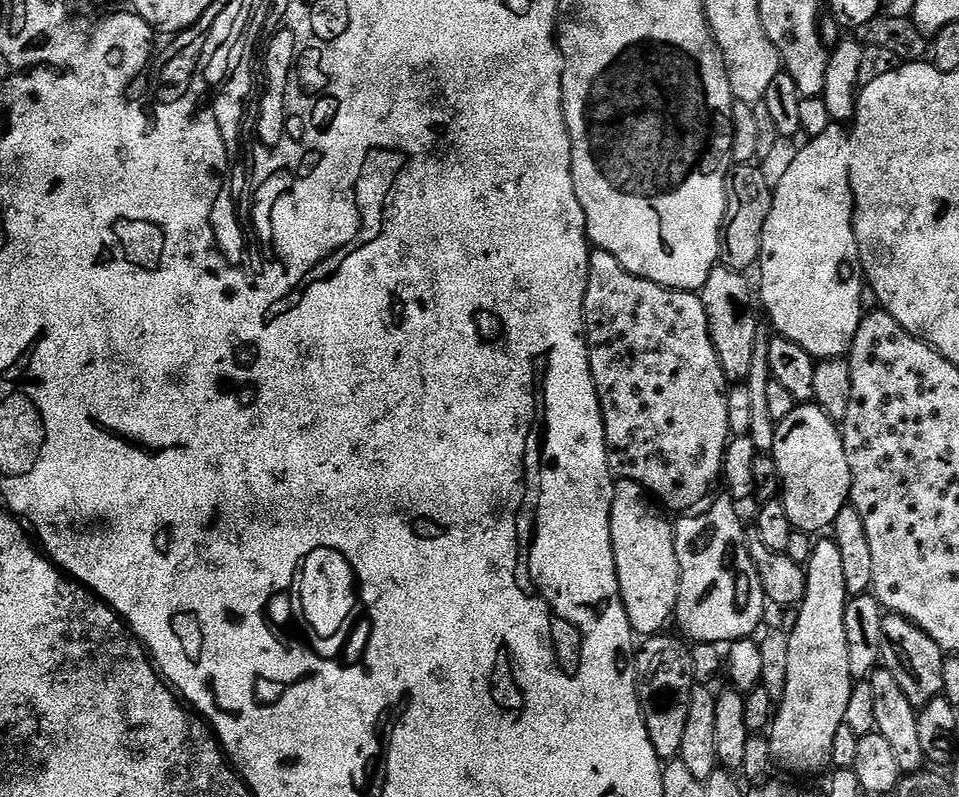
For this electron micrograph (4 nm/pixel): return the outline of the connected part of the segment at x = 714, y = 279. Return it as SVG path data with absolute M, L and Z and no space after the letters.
M717 266L713 268L710 278L706 278L704 287L699 289L698 295L702 306L706 310L708 319L708 329L710 338L714 342L714 350L718 354L718 362L722 362L722 370L726 374L729 382L747 381L750 374L750 366L754 363L754 346L756 345L756 312L752 309L752 300L754 304L754 288L744 281L745 277L741 273L735 272L732 268Z

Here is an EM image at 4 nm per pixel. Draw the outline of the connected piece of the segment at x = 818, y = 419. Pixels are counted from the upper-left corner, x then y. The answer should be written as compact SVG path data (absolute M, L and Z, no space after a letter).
M801 403L790 418L777 423L770 454L780 471L782 499L793 529L809 534L831 529L834 518L852 495L850 462L846 462L844 438L837 421L827 416L819 404Z

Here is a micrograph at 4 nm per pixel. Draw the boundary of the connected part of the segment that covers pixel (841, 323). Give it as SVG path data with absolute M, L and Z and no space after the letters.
M829 123L829 128L824 128L792 161L788 164L788 169L780 176L780 181L775 181L772 194L772 209L770 218L766 218L766 226L762 230L762 250L758 261L760 268L760 288L758 284L758 300L764 303L764 308L768 311L768 316L772 319L772 324L776 327L775 331L781 336L790 338L790 342L798 342L802 350L806 350L811 356L816 357L817 361L835 360L847 357L852 351L854 334L858 334L858 326L862 319L860 312L860 299L866 296L866 281L864 270L860 267L860 248L856 244L856 235L852 225L852 183L850 182L850 154L852 153L852 142L847 131L844 132L839 123Z

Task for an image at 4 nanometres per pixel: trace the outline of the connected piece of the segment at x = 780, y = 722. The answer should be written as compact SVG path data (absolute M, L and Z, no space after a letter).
M817 539L812 546L810 562L806 565L806 590L798 605L800 613L796 625L790 628L790 670L786 670L786 690L778 702L770 725L772 755L775 763L792 772L816 772L829 767L834 750L834 734L844 725L846 705L854 687L850 670L850 654L846 650L846 626L844 611L850 597L846 586L846 573L842 571L842 554L838 554L836 541Z

